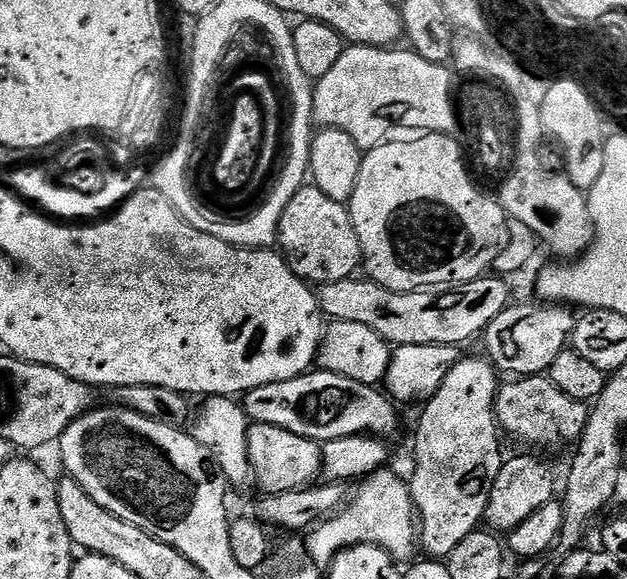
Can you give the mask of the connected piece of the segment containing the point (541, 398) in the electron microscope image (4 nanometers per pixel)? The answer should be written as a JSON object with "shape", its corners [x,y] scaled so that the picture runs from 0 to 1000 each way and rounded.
{"shape":[[[876,648],[834,649],[821,655],[820,663],[802,661],[794,672],[794,686],[788,696],[788,712],[794,717],[794,736],[802,748],[815,746],[826,760],[839,767],[909,767],[928,758],[928,746],[935,741],[938,720],[936,699],[923,691],[906,687],[900,674],[887,674]]]}

